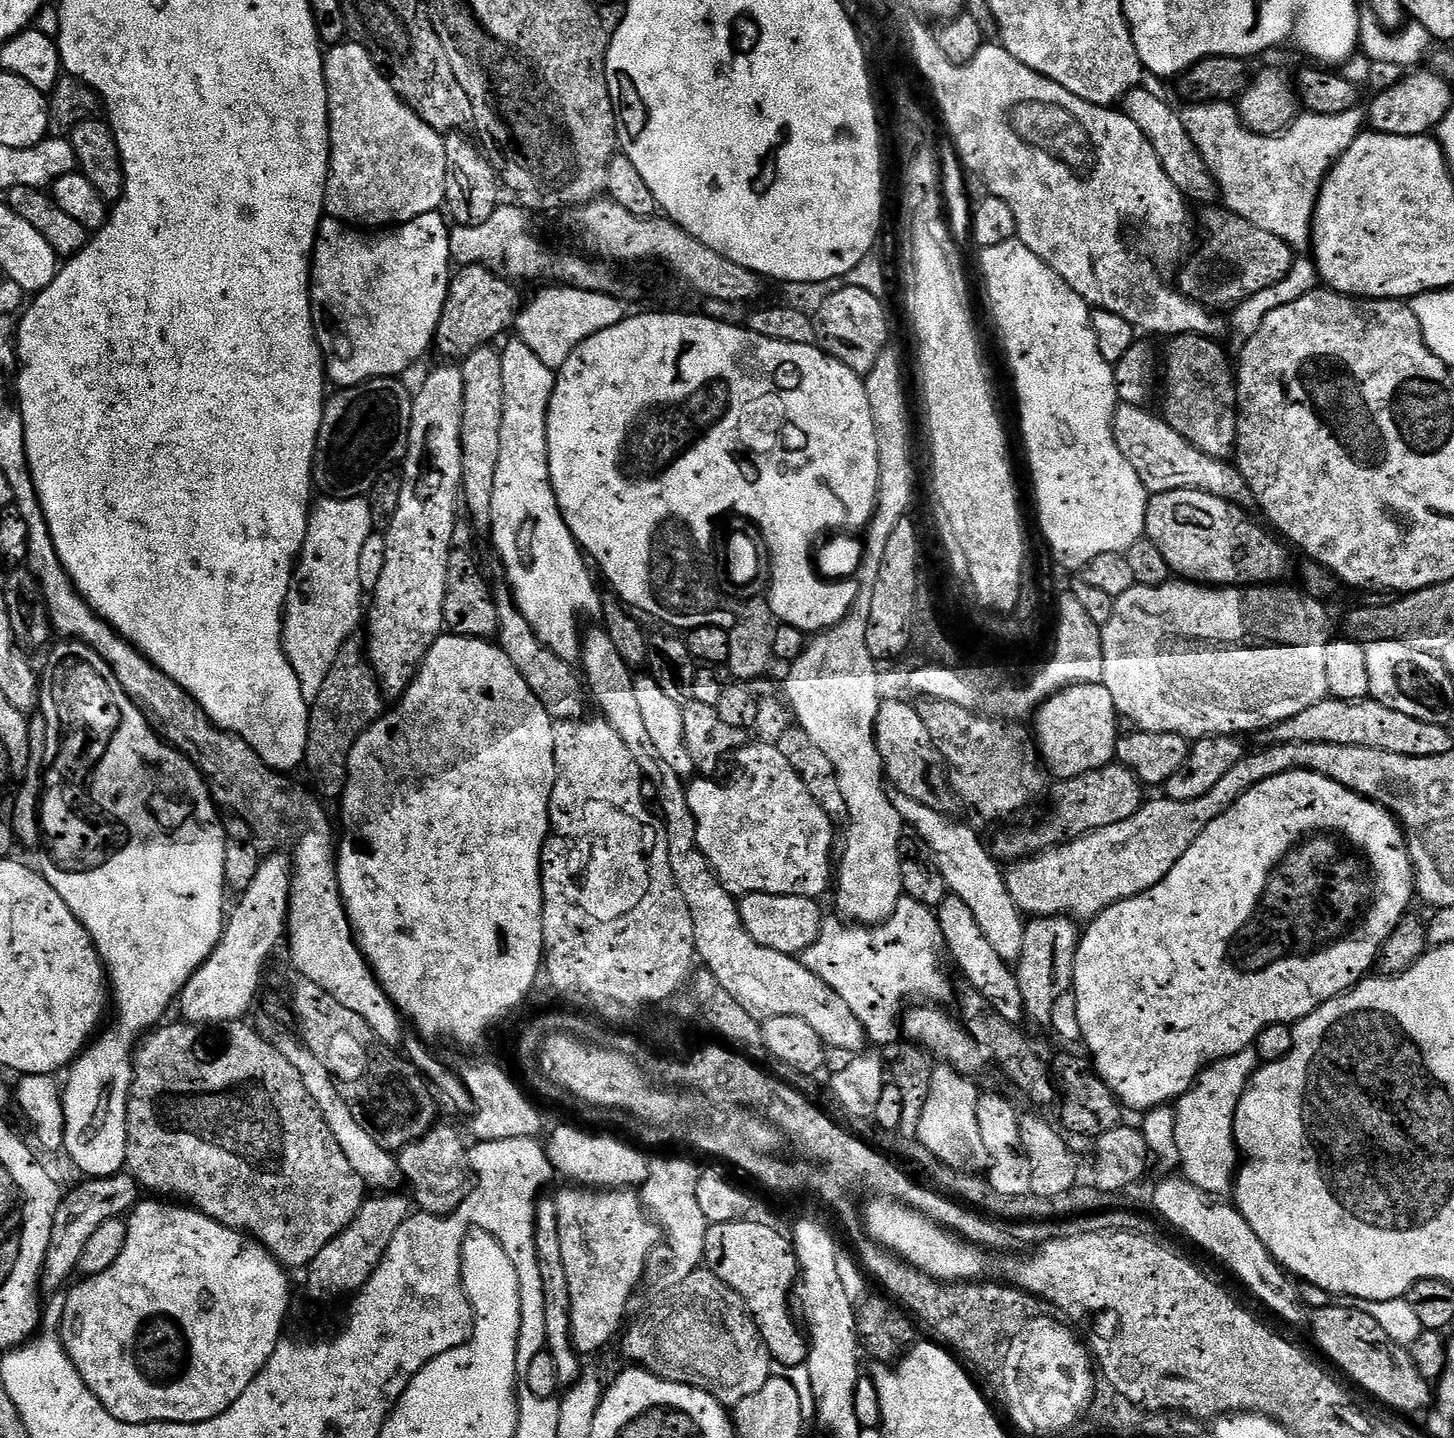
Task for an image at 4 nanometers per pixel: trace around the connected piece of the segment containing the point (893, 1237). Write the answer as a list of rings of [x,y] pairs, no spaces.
[[[880,1196],[866,1208],[862,1220],[866,1222],[869,1239],[881,1248],[887,1248],[894,1256],[906,1261],[920,1272],[945,1282],[980,1282],[984,1276],[985,1249],[978,1244],[970,1244],[962,1236],[957,1236],[944,1225],[936,1223],[928,1216],[906,1204],[895,1202],[891,1197]]]

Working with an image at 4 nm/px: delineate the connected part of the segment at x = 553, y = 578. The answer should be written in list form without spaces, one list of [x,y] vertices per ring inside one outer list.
[[[512,338],[500,352],[502,358],[502,390],[504,409],[502,410],[502,451],[498,453],[498,471],[494,474],[494,498],[492,499],[492,544],[504,563],[508,574],[507,585],[526,622],[538,634],[538,638],[558,658],[576,662],[582,656],[582,627],[580,612],[599,613],[602,596],[596,593],[596,584],[588,573],[589,561],[576,539],[570,534],[560,513],[558,498],[550,478],[548,461],[548,407],[552,391],[556,385],[556,372],[526,346],[519,338]]]

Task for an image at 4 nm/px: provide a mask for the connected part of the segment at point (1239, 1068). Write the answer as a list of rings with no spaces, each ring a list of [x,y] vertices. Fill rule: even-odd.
[[[1255,1047],[1242,1050],[1230,1058],[1215,1060],[1200,1073],[1194,1087],[1181,1096],[1175,1105],[1176,1141],[1182,1175],[1185,1180],[1194,1182],[1194,1186],[1215,1196],[1223,1197],[1233,1191],[1238,1175],[1234,1118],[1238,1102],[1261,1064],[1262,1061],[1256,1056]]]

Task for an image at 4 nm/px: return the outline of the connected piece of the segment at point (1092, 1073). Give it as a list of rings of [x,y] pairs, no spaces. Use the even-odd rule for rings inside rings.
[[[1083,1055],[1081,1056],[1064,1056],[1057,1064],[1051,1065],[1052,1075],[1060,1095],[1058,1109],[1060,1108],[1061,1121],[1059,1120],[1059,1123],[1065,1133],[1073,1132],[1076,1136],[1095,1138],[1106,1134],[1106,1130],[1121,1127],[1122,1105],[1110,1090],[1110,1086],[1102,1082],[1102,1078],[1091,1063]]]

